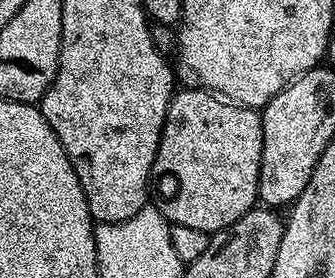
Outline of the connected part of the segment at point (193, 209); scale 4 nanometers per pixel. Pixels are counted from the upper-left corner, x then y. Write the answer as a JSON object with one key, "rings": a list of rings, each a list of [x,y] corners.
{"rings":[[[181,89],[169,100],[167,117],[157,146],[156,170],[166,171],[177,182],[177,192],[160,204],[165,220],[175,227],[199,229],[206,233],[222,231],[253,210],[258,202],[257,182],[261,168],[263,129],[261,111],[242,107],[218,97],[212,91]]]}

